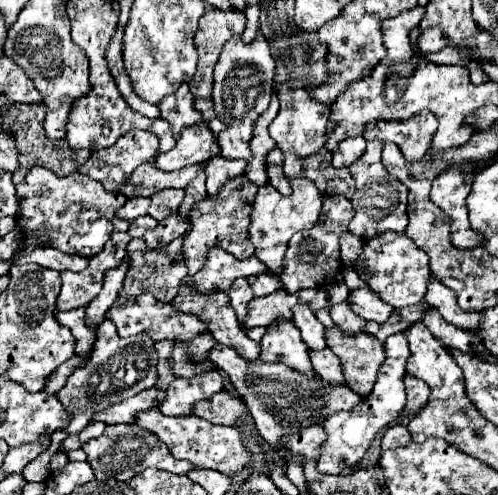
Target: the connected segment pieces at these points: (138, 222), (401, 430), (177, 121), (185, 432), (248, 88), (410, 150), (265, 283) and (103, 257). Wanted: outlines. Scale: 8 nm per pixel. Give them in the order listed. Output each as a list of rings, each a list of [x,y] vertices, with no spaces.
[[[140,216],[140,218],[136,218],[132,224],[130,224],[130,230],[128,230],[128,234],[130,234],[130,238],[138,238],[138,236],[144,236],[146,232],[150,232],[152,228],[156,228],[158,226],[158,220],[154,220],[152,216]]]
[[[396,424],[396,426],[390,426],[390,428],[384,432],[380,448],[382,448],[382,452],[384,452],[384,450],[390,450],[390,448],[400,448],[400,446],[406,446],[410,440],[412,440],[412,438],[410,438],[410,432],[408,432],[404,426]]]
[[[182,84],[174,94],[166,96],[158,104],[158,108],[160,108],[160,116],[170,122],[170,128],[172,128],[172,134],[176,140],[180,138],[182,128],[204,122],[200,112],[196,112],[196,108],[194,108],[194,96],[192,96],[188,84]]]
[[[150,408],[144,412],[138,412],[136,424],[148,432],[154,432],[172,452],[174,458],[188,460],[196,468],[212,468],[226,476],[234,476],[248,468],[250,464],[250,450],[244,444],[244,438],[238,428],[232,426],[214,426],[208,420],[200,416],[184,416],[184,418],[170,418],[164,416],[158,408]]]
[[[258,32],[252,44],[242,44],[242,36],[234,36],[224,44],[220,60],[214,68],[214,110],[220,120],[228,120],[228,128],[218,134],[218,146],[222,158],[234,160],[242,158],[246,162],[252,160],[250,138],[254,120],[268,108],[272,96],[272,78],[274,78],[274,58],[270,54],[268,42],[262,32]]]
[[[420,112],[406,122],[370,122],[364,134],[374,134],[382,142],[394,142],[408,162],[418,162],[428,152],[436,126],[438,122],[432,114]]]
[[[268,272],[258,274],[258,276],[250,276],[248,284],[250,284],[250,288],[252,288],[252,292],[254,292],[256,298],[268,296],[268,294],[272,294],[272,292],[276,292],[276,290],[282,288],[282,282],[276,280],[274,276],[270,276]]]
[[[108,240],[108,244],[92,256],[90,264],[82,272],[62,272],[62,290],[56,300],[56,308],[60,312],[84,308],[88,306],[98,294],[104,284],[104,272],[108,268],[116,268],[118,260],[114,258],[114,244]]]

